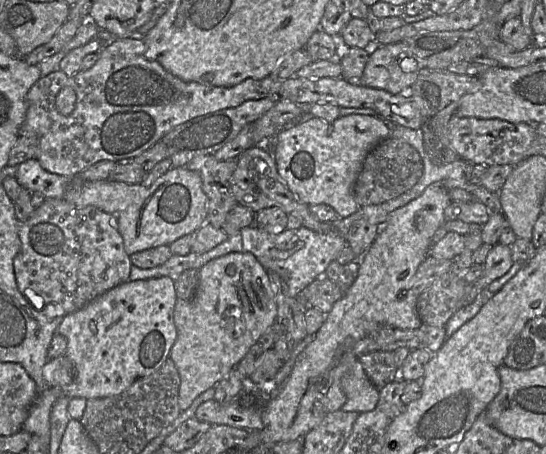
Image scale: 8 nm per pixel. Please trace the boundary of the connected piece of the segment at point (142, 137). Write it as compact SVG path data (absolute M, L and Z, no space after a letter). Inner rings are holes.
M134 34L132 37L129 38L122 38L122 39L114 39L114 41L108 45L102 47L99 52L99 59L87 71L79 71L73 76L67 76L63 71L55 71L48 74L45 77L41 77L29 90L27 93L27 102L28 102L28 109L26 113L26 119L23 125L20 128L19 135L25 134L36 134L39 138L39 154L37 160L39 161L40 165L48 172L55 173L58 175L68 176L68 177L79 177L78 174L85 170L86 168L92 166L93 164L99 161L115 161L115 162L131 162L131 160L140 155L142 152L146 151L147 149L151 148L157 142L159 142L168 132L174 129L176 126L181 125L191 119L196 117L207 115L210 113L217 112L219 110L227 109L227 108L235 108L245 101L249 100L259 100L263 98L269 98L274 102L279 100L289 100L294 103L303 103L303 104L313 104L317 102L322 103L331 103L333 105L337 105L339 107L347 107L347 108L370 108L374 110L376 113L381 115L382 117L391 120L401 126L412 128L412 129L419 129L422 126L422 115L419 112L419 103L415 101L415 97L404 97L403 95L393 95L385 90L375 89L371 87L364 86L362 84L357 83L350 83L343 78L320 78L318 80L310 80L307 78L301 77L291 77L289 79L276 79L267 76L263 79L246 79L243 82L229 88L224 87L215 87L211 85L204 85L198 82L185 82L180 78L174 76L173 74L169 73L165 70L161 64L156 61L148 60L145 57L146 46L144 42L144 38L139 37L137 34ZM66 86L70 86L76 92L76 104L73 112L69 116L64 116L58 112L55 105L56 96L59 91Z

